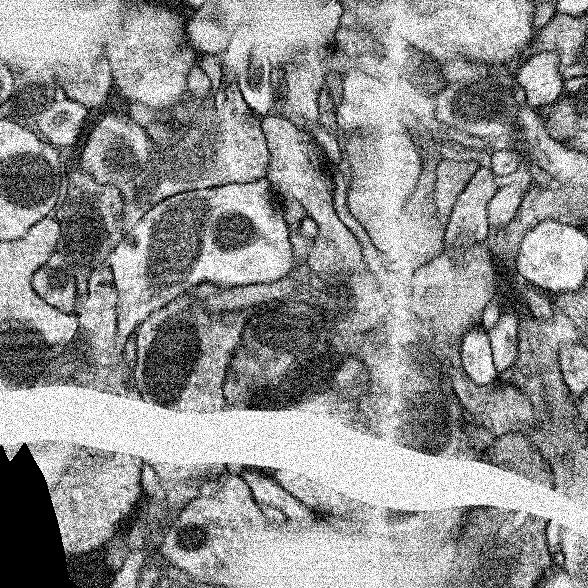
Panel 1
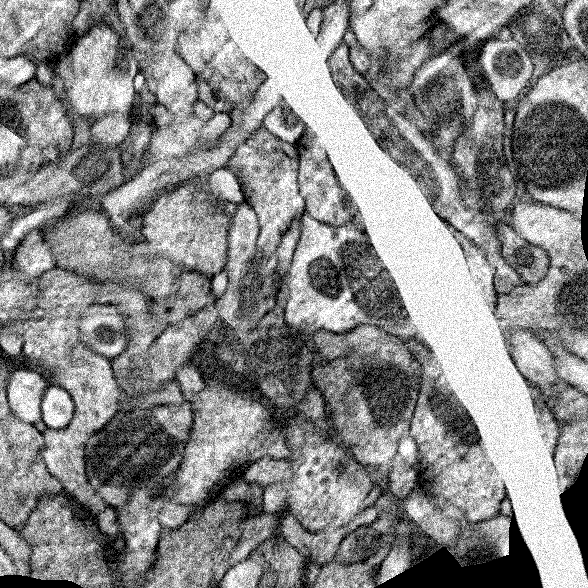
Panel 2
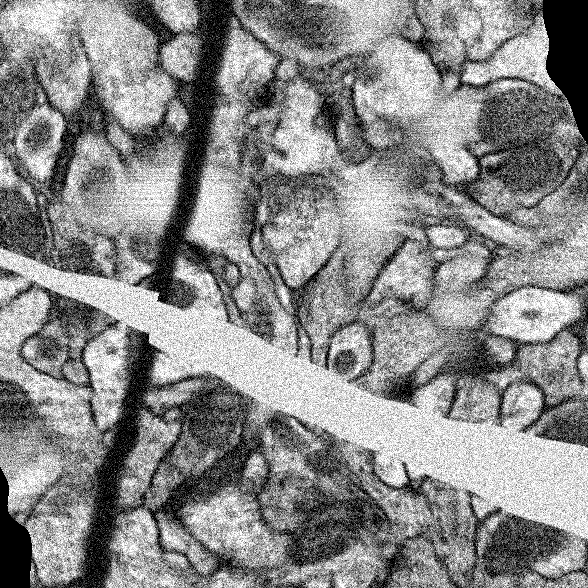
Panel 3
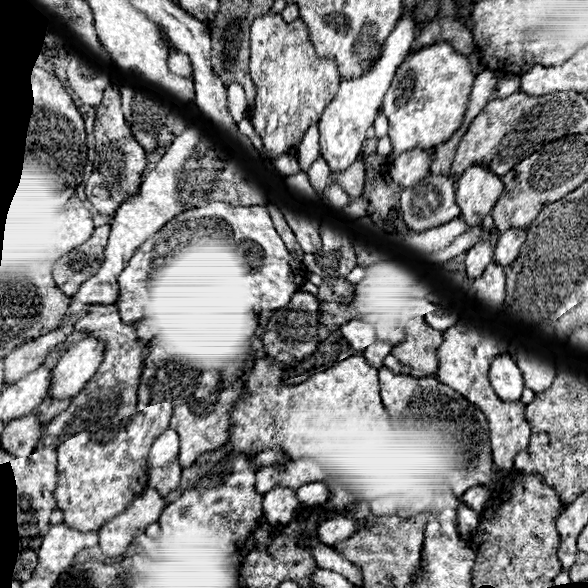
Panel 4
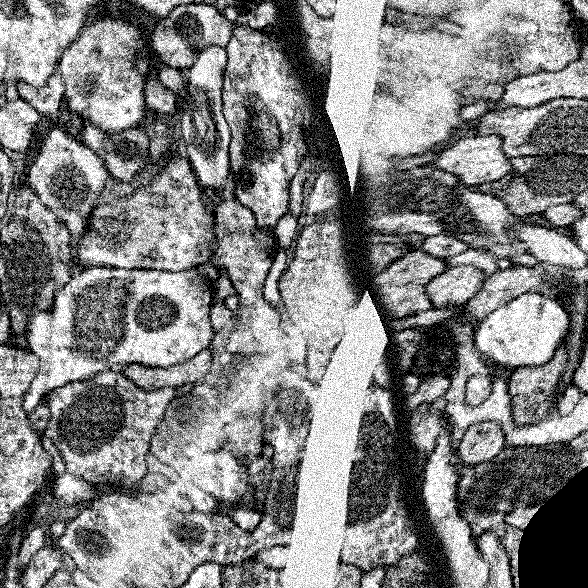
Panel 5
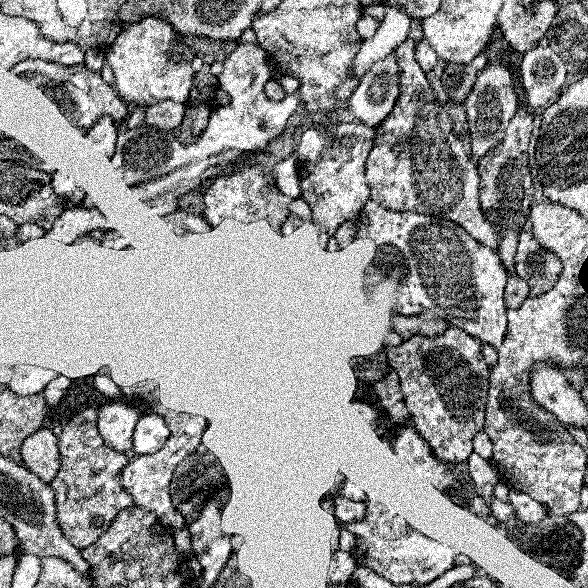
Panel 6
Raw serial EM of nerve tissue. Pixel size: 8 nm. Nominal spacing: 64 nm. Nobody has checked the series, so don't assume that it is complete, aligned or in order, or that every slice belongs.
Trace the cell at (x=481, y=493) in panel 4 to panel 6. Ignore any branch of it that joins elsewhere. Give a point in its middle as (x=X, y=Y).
(x=181, y=540)

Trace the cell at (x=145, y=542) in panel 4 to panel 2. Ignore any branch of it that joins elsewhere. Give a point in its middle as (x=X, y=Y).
(x=368, y=515)

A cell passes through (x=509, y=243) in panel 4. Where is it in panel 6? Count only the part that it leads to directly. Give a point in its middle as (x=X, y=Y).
(x=29, y=233)

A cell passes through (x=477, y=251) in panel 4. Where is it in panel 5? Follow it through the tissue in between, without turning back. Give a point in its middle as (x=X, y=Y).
(x=443, y=246)

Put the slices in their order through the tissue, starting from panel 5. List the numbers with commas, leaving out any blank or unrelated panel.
5, 1, 3, 6, 2, 4

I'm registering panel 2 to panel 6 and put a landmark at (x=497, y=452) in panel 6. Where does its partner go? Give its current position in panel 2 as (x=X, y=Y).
(x=420, y=450)

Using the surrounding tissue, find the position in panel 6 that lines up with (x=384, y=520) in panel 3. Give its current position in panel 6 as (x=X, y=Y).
(x=173, y=487)

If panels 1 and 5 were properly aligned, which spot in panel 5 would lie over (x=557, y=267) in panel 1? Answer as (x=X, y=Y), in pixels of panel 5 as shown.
(x=529, y=343)

